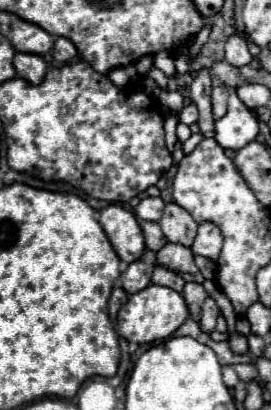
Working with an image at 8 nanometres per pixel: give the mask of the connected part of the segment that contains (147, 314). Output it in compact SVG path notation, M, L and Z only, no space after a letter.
M149 284L145 290L133 294L127 304L119 310L119 336L123 336L129 342L137 342L137 344L149 344L149 342L157 342L157 340L165 340L169 338L189 316L187 304L183 300L183 296L167 286L157 286L157 284Z

